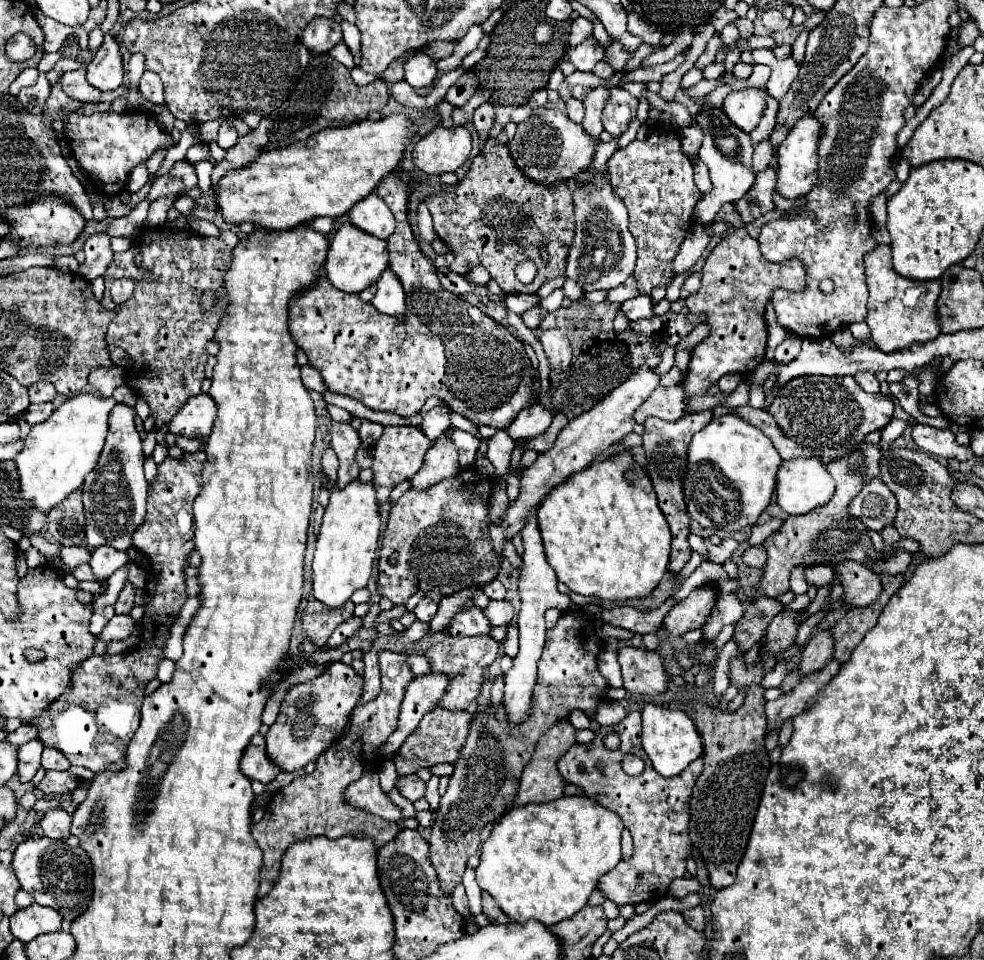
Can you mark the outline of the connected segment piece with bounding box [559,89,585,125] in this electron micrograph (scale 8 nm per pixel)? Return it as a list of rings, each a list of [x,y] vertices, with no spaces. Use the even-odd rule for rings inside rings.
[[[563,89],[563,91],[559,91],[561,93],[561,97],[567,101],[567,117],[571,119],[571,121],[575,121],[575,123],[583,123],[583,113],[585,113],[585,107],[583,107],[583,103],[581,101],[577,101],[577,99],[571,99],[569,97],[569,89]]]

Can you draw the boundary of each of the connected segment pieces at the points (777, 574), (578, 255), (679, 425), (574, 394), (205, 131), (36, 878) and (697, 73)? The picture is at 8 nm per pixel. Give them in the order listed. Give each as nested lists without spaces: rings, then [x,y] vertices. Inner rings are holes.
[[[853,453],[845,459],[837,459],[833,463],[827,465],[827,471],[833,475],[835,483],[837,483],[837,491],[833,495],[833,499],[825,505],[815,509],[809,515],[801,515],[801,517],[787,517],[781,525],[781,529],[773,535],[769,535],[763,541],[763,547],[769,555],[767,565],[765,565],[765,575],[761,579],[761,587],[765,597],[779,597],[783,593],[789,591],[789,573],[793,567],[801,565],[837,565],[841,561],[865,561],[865,549],[871,547],[871,539],[865,535],[865,525],[861,525],[861,521],[849,517],[847,513],[847,505],[849,501],[863,489],[863,479],[857,477],[855,469],[861,465],[861,455]]]
[[[605,179],[573,187],[571,193],[575,203],[575,239],[569,249],[565,277],[577,281],[583,291],[613,289],[633,275],[637,261],[637,243],[627,229],[627,209]]]
[[[699,411],[699,413],[687,413],[685,417],[681,417],[679,421],[663,421],[657,417],[649,417],[643,427],[643,451],[645,451],[645,471],[653,483],[653,489],[657,493],[657,501],[659,507],[663,511],[663,515],[667,517],[667,523],[671,527],[671,535],[673,535],[673,543],[671,543],[671,561],[669,561],[669,571],[673,575],[679,575],[679,571],[683,569],[683,565],[689,561],[691,557],[691,547],[689,547],[689,527],[691,527],[691,517],[685,509],[685,495],[681,489],[681,481],[685,477],[685,469],[687,469],[687,447],[689,441],[693,437],[693,433],[701,431],[709,421],[713,419],[713,411]]]
[[[510,310],[507,311],[507,322],[515,328],[518,339],[530,344],[541,361],[539,363],[541,385],[543,385],[543,393],[539,397],[541,403],[547,405],[549,409],[553,409],[555,413],[563,413],[569,421],[573,417],[579,417],[581,413],[589,411],[597,401],[601,401],[603,395],[607,395],[621,381],[625,381],[643,361],[649,363],[649,367],[657,367],[661,361],[663,349],[653,349],[653,343],[651,343],[651,335],[655,331],[659,331],[657,325],[661,323],[661,319],[641,319],[641,321],[629,323],[629,329],[625,333],[615,333],[615,331],[597,333],[597,337],[583,341],[579,353],[573,355],[571,367],[565,373],[553,373],[547,365],[547,359],[543,355],[543,347],[541,347],[536,333],[523,323],[520,315]]]
[[[209,121],[201,125],[201,139],[205,143],[213,143],[217,139],[217,131],[219,131],[219,121]]]
[[[29,837],[27,841],[23,841],[15,849],[13,869],[15,869],[15,875],[17,875],[19,883],[21,883],[21,887],[27,893],[33,895],[35,903],[59,909],[63,919],[73,921],[81,913],[85,913],[85,909],[89,907],[89,899],[93,895],[93,867],[91,867],[91,861],[89,861],[87,853],[81,847],[71,847],[65,841],[57,841],[57,839],[49,839],[49,837]]]
[[[692,68],[687,73],[685,73],[680,82],[680,86],[687,89],[695,85],[695,83],[699,82],[701,79],[703,79],[702,70]]]

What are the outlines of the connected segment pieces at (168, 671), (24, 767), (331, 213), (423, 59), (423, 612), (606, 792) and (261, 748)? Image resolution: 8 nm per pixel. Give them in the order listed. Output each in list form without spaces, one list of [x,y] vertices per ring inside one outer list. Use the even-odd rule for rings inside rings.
[[[165,658],[161,660],[158,665],[157,678],[162,684],[167,683],[171,680],[174,671],[175,671],[175,663]]]
[[[37,739],[19,747],[17,775],[19,775],[21,783],[29,783],[33,779],[33,775],[37,773],[37,769],[41,767],[41,751],[43,751],[43,745]]]
[[[387,115],[379,121],[367,119],[351,127],[325,129],[313,135],[309,139],[309,147],[305,149],[297,149],[291,145],[287,149],[265,151],[251,165],[237,169],[237,171],[229,171],[219,181],[219,193],[215,201],[219,205],[221,215],[231,225],[249,221],[255,227],[277,229],[277,231],[293,229],[297,225],[309,223],[315,217],[339,217],[347,213],[357,201],[373,193],[379,181],[387,177],[391,171],[395,171],[395,167],[403,159],[405,145],[415,137],[415,133],[417,129],[407,115]]]
[[[419,53],[405,63],[405,81],[413,89],[421,89],[421,87],[431,85],[435,75],[437,75],[435,61],[429,59],[425,53]]]
[[[423,597],[423,599],[419,601],[419,605],[413,609],[413,613],[415,613],[415,617],[417,617],[419,621],[429,623],[429,621],[435,617],[435,613],[437,613],[437,603],[433,603],[429,597]]]
[[[631,711],[627,717],[613,727],[601,727],[595,733],[595,741],[589,745],[575,743],[557,763],[559,773],[567,783],[573,783],[585,791],[587,797],[595,799],[599,805],[617,813],[623,825],[631,831],[633,837],[633,855],[627,861],[619,861],[607,875],[597,883],[597,889],[617,905],[639,905],[655,903],[667,897],[669,883],[677,877],[683,877],[687,871],[687,857],[691,855],[689,841],[689,797],[697,777],[703,771],[703,759],[693,761],[681,775],[671,779],[661,777],[649,765],[645,757],[645,769],[641,775],[631,777],[623,771],[623,755],[633,753],[643,755],[641,749],[641,713]],[[607,733],[617,733],[621,739],[619,749],[611,751],[603,745]]]
[[[255,733],[253,739],[249,741],[249,745],[245,747],[245,753],[241,759],[241,771],[251,781],[257,779],[263,785],[271,783],[279,775],[279,767],[273,765],[269,761],[269,757],[265,755],[265,739],[259,733]]]

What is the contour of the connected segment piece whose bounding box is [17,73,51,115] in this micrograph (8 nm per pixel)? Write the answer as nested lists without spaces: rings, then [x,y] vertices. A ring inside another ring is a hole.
[[[39,73],[37,83],[35,83],[33,87],[25,87],[25,89],[21,89],[19,95],[17,95],[17,99],[23,103],[23,107],[25,107],[29,113],[33,113],[33,115],[41,115],[43,105],[45,105],[45,101],[47,101],[49,93],[51,93],[51,85],[49,85],[49,81],[47,81],[45,73]]]

